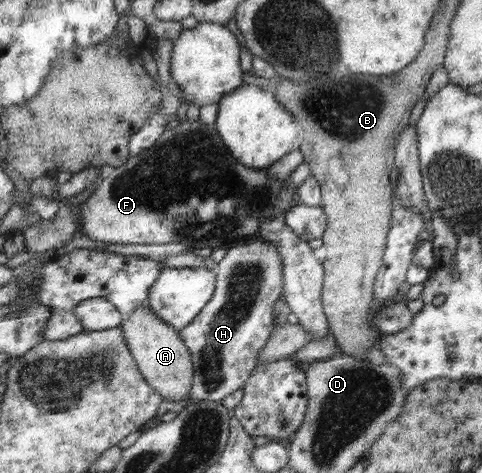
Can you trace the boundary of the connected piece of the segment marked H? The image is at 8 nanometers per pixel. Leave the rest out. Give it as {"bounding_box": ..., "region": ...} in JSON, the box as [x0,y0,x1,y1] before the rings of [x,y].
{"bounding_box":[179,239,283,402],"region":[[[264,239],[229,246],[216,270],[215,297],[190,326],[179,331],[195,365],[190,400],[221,402],[246,385],[259,364],[260,350],[274,333],[275,305],[283,292],[283,256]]]}

